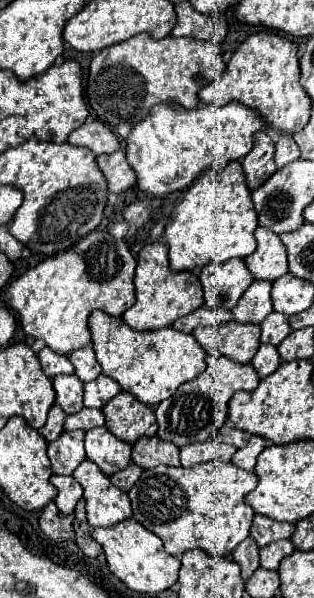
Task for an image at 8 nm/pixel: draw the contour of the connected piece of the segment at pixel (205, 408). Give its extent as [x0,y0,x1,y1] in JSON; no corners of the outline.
[155,356,259,448]

